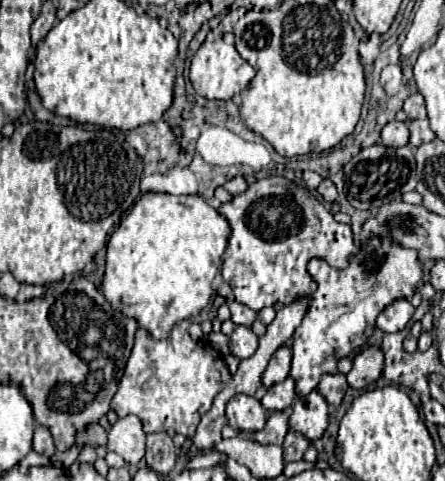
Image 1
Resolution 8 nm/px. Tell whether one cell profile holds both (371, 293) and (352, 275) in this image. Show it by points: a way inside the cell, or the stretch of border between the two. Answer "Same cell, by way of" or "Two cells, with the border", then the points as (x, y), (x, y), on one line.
Same cell, by way of (359, 276)

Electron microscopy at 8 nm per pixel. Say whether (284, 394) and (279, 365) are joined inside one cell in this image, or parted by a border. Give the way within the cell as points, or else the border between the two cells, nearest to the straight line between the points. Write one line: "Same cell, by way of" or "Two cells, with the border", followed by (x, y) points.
Two cells, with the border (263, 389), (271, 387), (273, 384), (280, 383), (280, 381), (285, 381), (286, 377), (289, 376)

